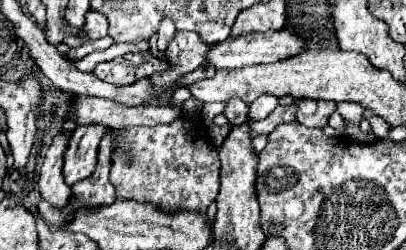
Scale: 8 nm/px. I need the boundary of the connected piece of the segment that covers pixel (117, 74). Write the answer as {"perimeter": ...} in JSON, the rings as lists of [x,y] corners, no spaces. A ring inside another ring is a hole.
{"perimeter":[[[115,58],[111,62],[101,62],[93,70],[93,74],[99,80],[109,82],[109,84],[117,84],[117,86],[125,86],[127,80],[135,80],[135,68],[125,58]]]}

